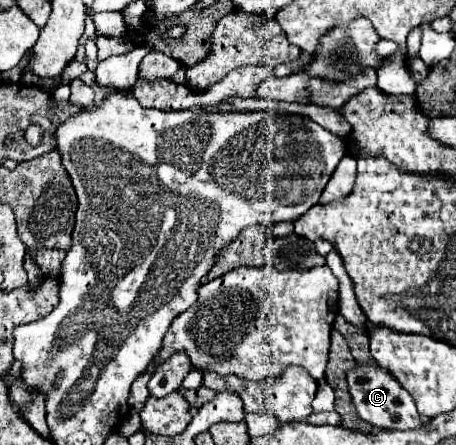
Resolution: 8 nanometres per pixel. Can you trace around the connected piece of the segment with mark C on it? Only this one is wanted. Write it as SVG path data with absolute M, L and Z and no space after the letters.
M356 367L356 371L348 373L348 389L352 395L352 401L356 405L358 417L368 421L374 427L380 429L420 429L424 421L420 421L420 415L416 411L414 399L402 385L384 369L380 367Z

